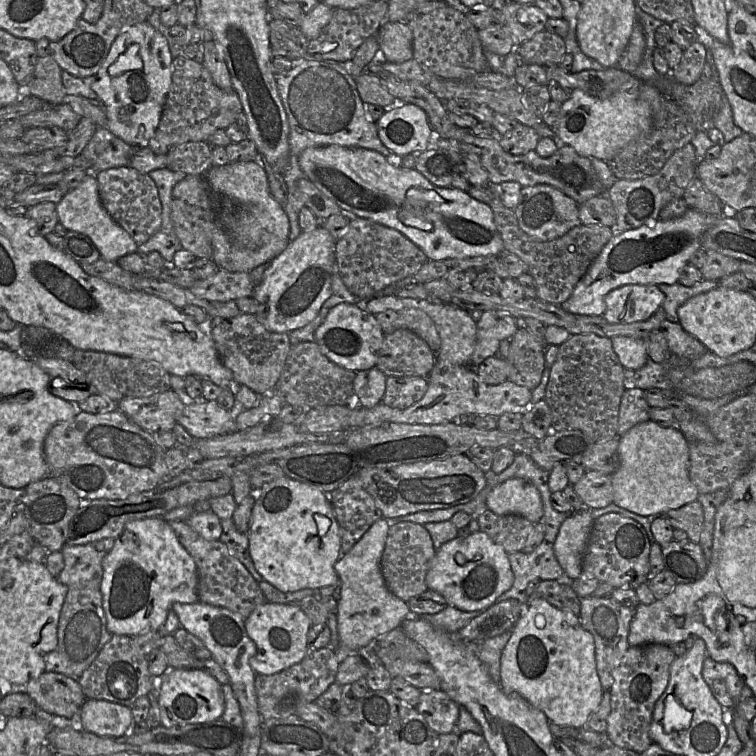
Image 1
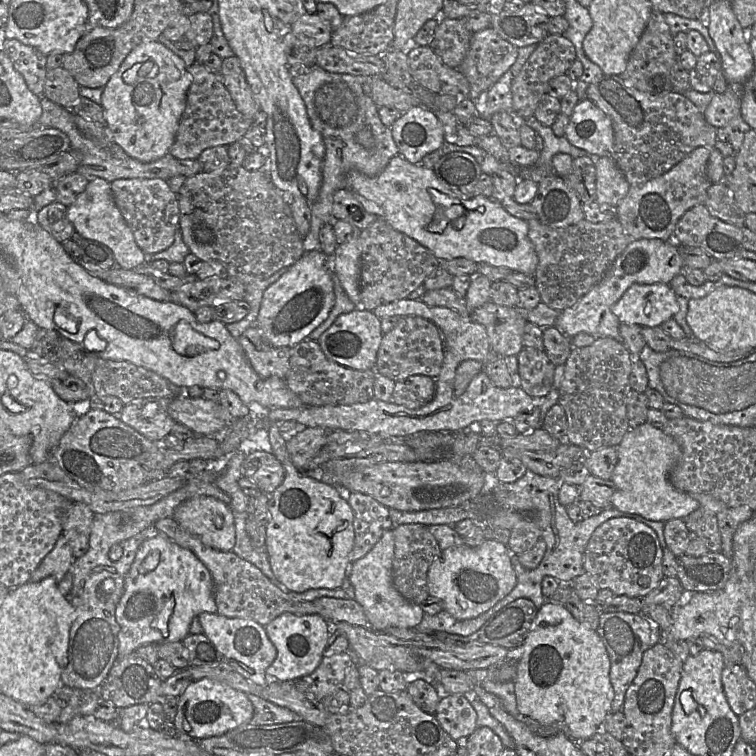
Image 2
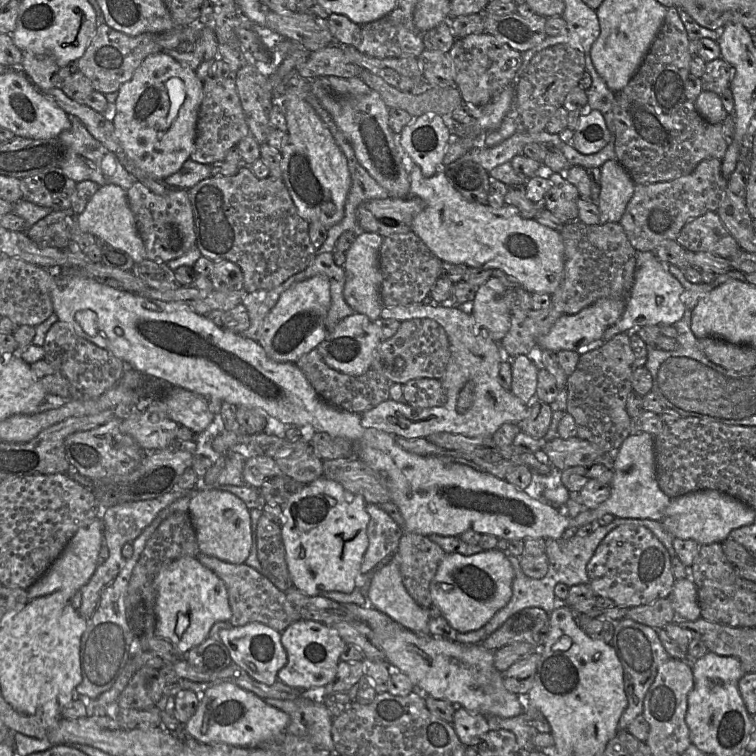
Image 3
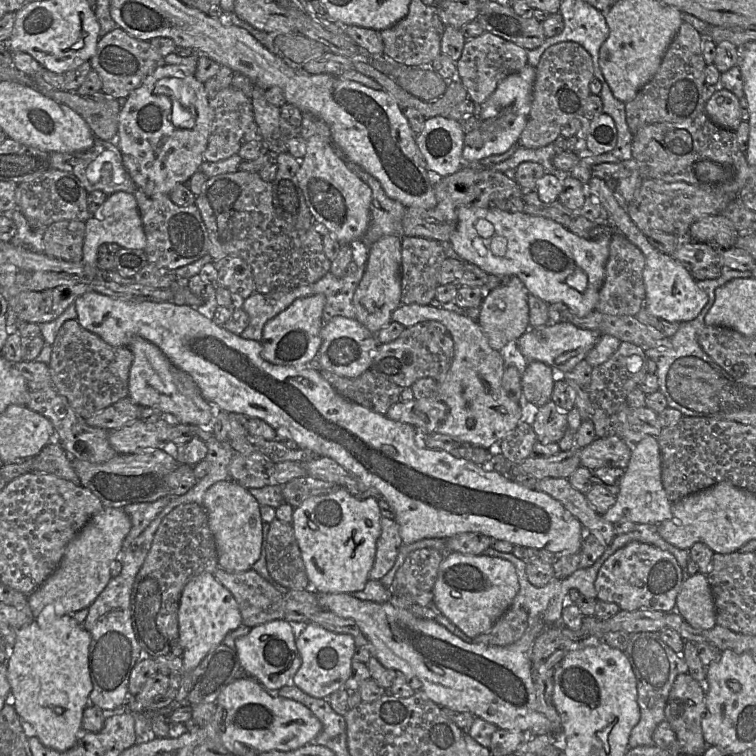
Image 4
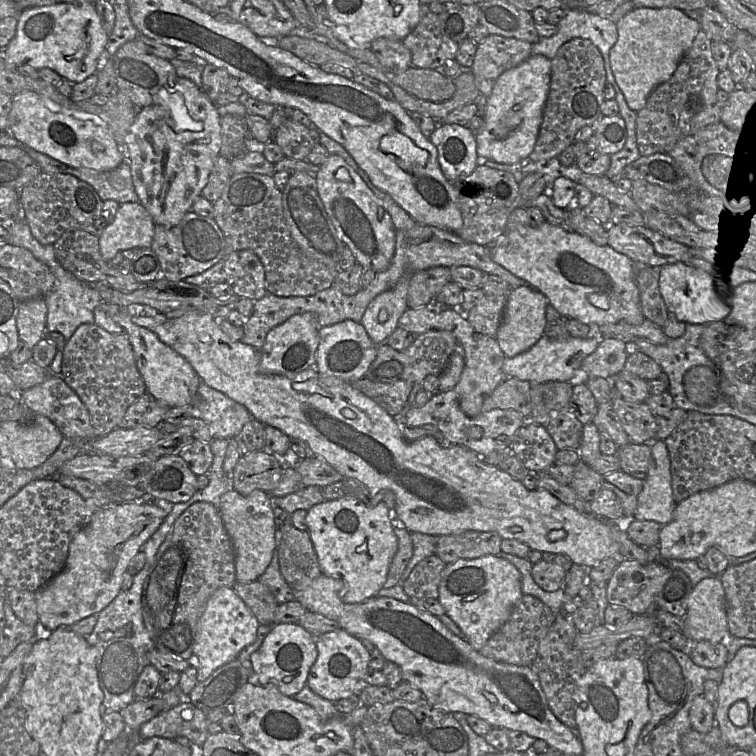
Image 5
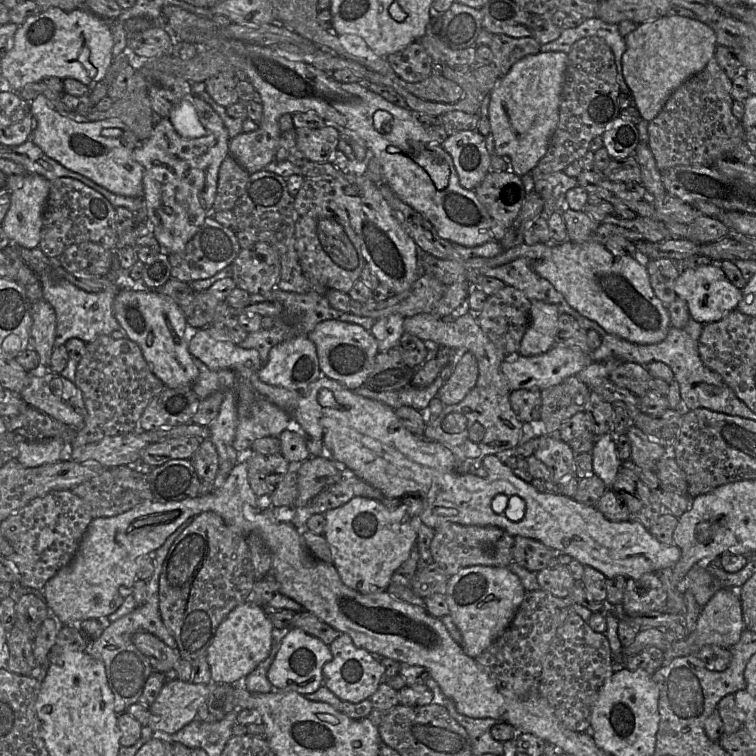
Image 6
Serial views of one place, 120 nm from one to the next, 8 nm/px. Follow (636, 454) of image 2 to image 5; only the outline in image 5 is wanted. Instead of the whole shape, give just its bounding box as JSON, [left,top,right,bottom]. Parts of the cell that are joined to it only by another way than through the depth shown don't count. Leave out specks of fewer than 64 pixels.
[633,440,677,525]

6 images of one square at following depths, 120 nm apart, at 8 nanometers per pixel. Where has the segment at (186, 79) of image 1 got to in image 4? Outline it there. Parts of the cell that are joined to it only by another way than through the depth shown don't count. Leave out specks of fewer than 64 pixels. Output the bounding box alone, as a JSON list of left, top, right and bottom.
[204,86,254,162]

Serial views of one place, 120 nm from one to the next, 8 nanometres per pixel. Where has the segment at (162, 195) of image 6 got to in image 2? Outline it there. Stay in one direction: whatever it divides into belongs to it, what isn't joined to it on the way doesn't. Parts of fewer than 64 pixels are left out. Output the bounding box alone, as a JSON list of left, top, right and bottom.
[101,40,192,163]

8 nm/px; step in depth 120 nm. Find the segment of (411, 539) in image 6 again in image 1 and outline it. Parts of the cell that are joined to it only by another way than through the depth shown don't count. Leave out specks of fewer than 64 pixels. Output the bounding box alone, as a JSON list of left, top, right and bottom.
[248,476,340,592]

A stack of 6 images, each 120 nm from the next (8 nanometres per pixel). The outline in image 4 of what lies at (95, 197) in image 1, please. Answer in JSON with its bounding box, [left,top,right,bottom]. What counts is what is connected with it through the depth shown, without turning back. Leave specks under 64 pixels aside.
[83,192,146,276]

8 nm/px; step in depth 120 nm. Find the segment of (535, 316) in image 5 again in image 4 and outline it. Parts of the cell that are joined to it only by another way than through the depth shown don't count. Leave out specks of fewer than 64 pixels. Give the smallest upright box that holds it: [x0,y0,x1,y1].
[477,277,530,352]

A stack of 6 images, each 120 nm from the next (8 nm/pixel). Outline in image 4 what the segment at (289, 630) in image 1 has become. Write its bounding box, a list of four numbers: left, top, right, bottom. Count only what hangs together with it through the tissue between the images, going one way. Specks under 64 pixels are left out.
[293,623,356,699]

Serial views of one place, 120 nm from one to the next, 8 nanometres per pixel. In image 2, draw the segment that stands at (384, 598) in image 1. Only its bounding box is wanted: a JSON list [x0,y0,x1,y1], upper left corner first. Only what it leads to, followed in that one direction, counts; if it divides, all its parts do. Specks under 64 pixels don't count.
[348,529,424,632]

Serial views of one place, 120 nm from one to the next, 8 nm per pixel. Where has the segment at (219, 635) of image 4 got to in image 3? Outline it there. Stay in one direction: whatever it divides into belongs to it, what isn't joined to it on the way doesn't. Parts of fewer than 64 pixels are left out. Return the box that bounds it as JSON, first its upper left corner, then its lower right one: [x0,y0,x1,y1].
[153,557,232,655]

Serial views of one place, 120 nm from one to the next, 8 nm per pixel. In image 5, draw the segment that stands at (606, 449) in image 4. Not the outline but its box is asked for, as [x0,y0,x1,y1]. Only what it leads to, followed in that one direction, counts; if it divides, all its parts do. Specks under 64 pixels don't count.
[618,444,653,480]

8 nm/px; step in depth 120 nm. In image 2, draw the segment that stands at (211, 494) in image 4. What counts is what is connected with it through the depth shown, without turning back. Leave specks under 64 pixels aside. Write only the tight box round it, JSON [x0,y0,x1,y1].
[174,496,236,551]

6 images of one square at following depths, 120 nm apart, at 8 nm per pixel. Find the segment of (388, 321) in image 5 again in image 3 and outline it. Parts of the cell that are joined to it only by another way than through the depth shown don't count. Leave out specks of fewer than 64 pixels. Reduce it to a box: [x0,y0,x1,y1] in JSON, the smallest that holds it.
[343,232,383,322]

